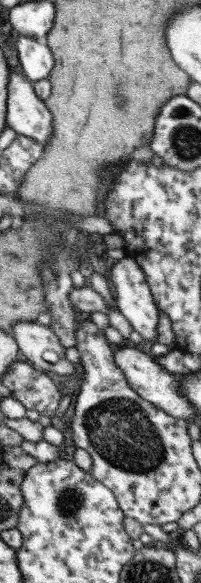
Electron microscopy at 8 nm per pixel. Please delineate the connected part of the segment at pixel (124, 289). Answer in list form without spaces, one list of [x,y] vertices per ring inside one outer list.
[[[130,257],[120,259],[112,264],[110,269],[110,281],[114,286],[114,301],[117,312],[119,312],[131,329],[140,334],[140,337],[146,341],[156,342],[156,324],[158,322],[158,311],[146,283],[144,274],[138,264]]]

